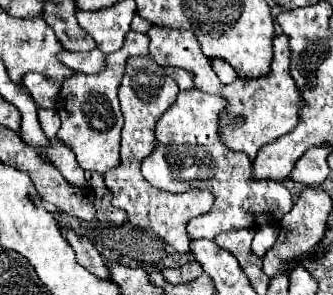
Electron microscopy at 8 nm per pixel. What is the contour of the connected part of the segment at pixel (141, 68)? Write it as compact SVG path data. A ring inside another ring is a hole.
M135 56L129 60L125 68L125 76L119 86L119 100L121 100L121 110L125 116L125 126L121 134L121 164L117 168L111 168L105 172L105 184L107 188L113 190L113 206L125 210L129 214L129 222L139 228L147 228L155 232L167 246L175 248L181 254L189 252L191 246L191 236L187 232L187 222L191 218L201 216L211 210L213 206L213 194L209 190L193 188L183 194L167 194L161 192L159 188L151 186L143 176L141 176L141 162L147 158L155 146L155 124L173 104L177 98L179 88L173 78L169 78L163 68L153 60L153 58L141 58ZM155 142L155 144L153 144Z

